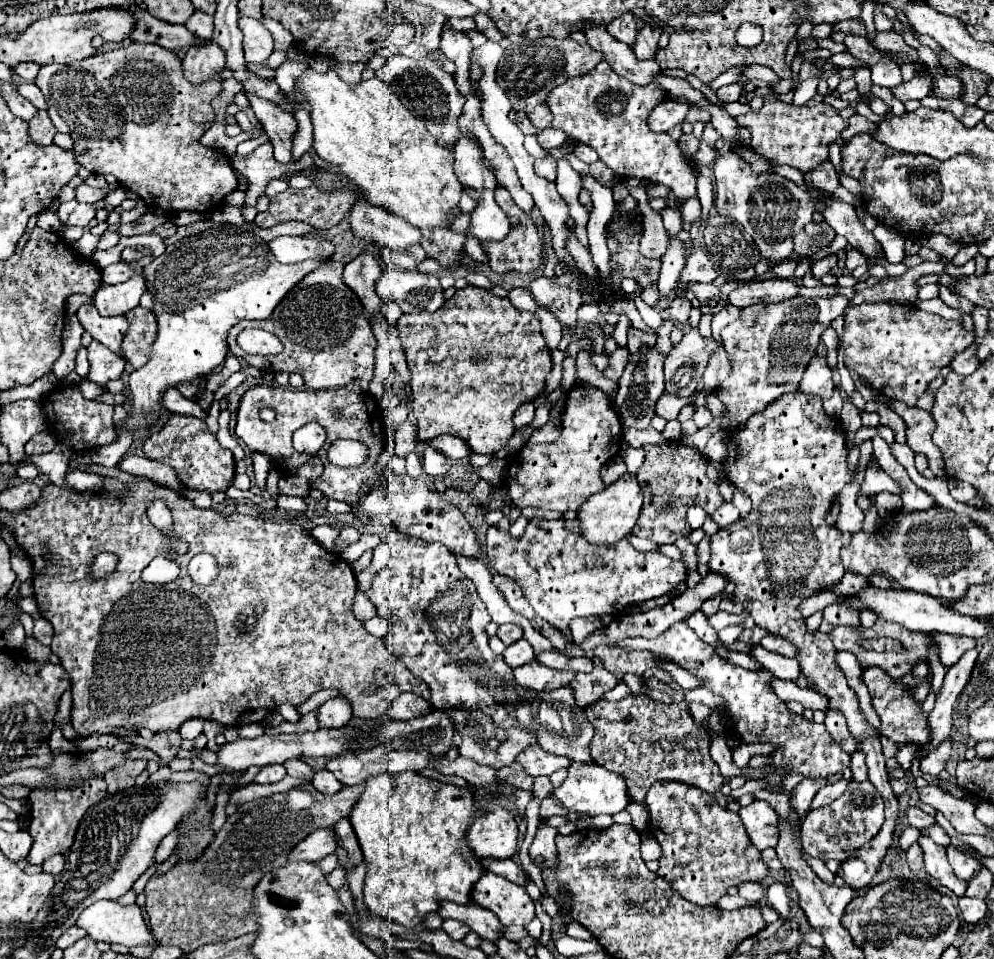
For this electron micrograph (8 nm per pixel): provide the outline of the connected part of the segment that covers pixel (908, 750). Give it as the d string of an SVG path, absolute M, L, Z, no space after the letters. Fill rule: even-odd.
M910 743L908 745L904 745L898 750L898 754L896 754L895 758L900 763L905 772L910 769L913 755L918 750L918 748L918 744Z

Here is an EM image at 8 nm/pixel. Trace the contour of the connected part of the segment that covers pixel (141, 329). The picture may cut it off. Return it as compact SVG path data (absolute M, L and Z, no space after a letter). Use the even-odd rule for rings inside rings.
M132 308L124 314L128 320L128 332L122 340L122 354L132 366L146 364L148 350L156 336L156 318L146 308Z

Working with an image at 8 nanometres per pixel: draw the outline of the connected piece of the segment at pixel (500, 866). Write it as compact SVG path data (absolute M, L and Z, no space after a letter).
M482 858L480 864L482 864L484 870L494 872L494 874L498 874L498 876L502 876L502 878L514 882L514 884L520 884L520 886L528 884L524 872L516 866L514 860L490 860L490 858Z

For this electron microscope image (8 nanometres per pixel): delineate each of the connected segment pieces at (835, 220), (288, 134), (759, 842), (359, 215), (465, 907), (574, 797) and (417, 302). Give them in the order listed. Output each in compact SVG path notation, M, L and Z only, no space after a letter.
M824 192L824 196L826 196L826 202L828 202L828 208L824 210L822 216L836 230L836 234L844 236L848 240L848 244L854 250L858 250L860 254L864 254L868 260L876 258L878 252L882 252L882 246L874 238L874 234L868 232L864 228L864 224L858 220L854 206L844 204L844 202L834 202L834 198L826 192Z
M246 94L246 96L250 100L250 106L252 106L256 118L262 122L264 132L270 136L270 142L274 146L274 158L278 162L290 162L292 160L292 156L290 156L290 152L292 152L292 138L296 134L296 118L294 118L294 114L278 108L278 104L270 104L270 100L262 100L260 96L250 96L250 94Z
M754 800L752 804L742 806L738 814L746 826L746 832L752 840L752 844L758 850L776 848L776 844L778 844L778 814L764 800Z
M364 196L356 200L352 208L350 226L358 238L370 238L392 250L406 250L414 244L422 244L422 232L418 232L418 228L408 224L404 218L370 206Z
M440 902L438 906L438 914L440 918L454 918L454 920L462 920L470 926L470 930L474 930L480 938L484 940L498 940L500 938L500 920L488 912L486 908L468 902L468 904L456 904L456 902Z
M571 761L571 765L567 769L568 778L564 780L564 784L560 788L554 790L554 798L558 802L562 802L562 806L568 812L576 812L580 816L598 816L598 814L616 814L622 812L630 800L626 794L626 782L620 774L608 772L606 768L590 762L590 764L582 764L582 762Z
M388 270L380 276L378 284L376 284L376 292L382 300L388 302L398 302L398 306L402 308L402 312L434 312L442 306L444 302L444 290L440 288L440 282L434 274L422 274L418 270Z

